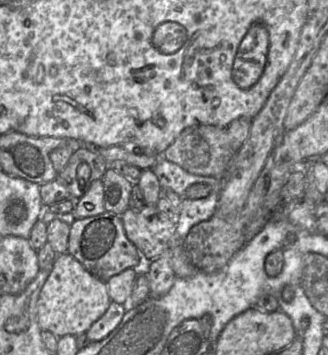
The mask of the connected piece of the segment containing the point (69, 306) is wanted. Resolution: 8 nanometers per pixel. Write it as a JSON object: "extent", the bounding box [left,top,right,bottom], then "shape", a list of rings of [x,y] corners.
{"extent":[37,253,110,337],"shape":[[[68,253],[58,255],[52,264],[52,271],[44,283],[37,301],[37,319],[41,330],[49,331],[56,337],[77,336],[86,333],[110,306],[106,282],[91,274],[84,266]]]}

